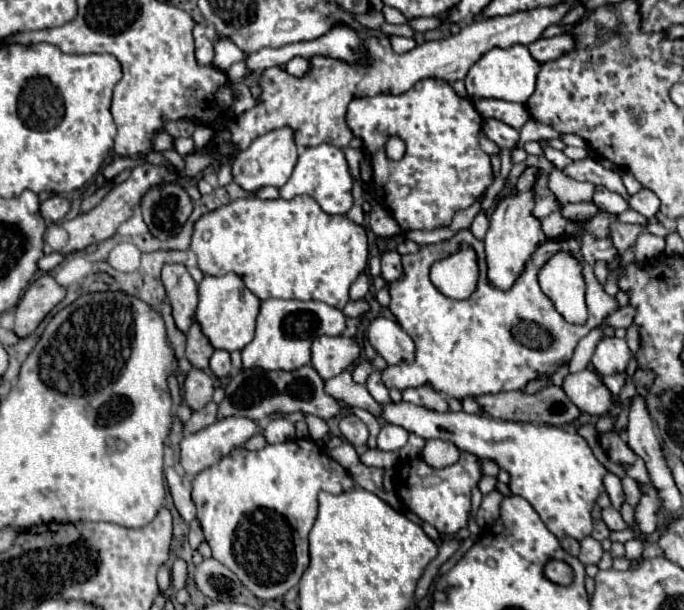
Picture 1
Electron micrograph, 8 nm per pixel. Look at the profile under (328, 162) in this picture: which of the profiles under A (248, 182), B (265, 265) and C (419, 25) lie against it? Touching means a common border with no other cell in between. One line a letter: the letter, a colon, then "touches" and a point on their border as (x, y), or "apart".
A: touches (292, 170)
B: touches (315, 200)
C: apart

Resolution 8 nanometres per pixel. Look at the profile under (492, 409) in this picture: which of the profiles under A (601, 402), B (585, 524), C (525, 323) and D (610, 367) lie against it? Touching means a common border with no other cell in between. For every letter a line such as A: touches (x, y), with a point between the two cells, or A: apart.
A: touches (570, 399)
B: touches (524, 421)
C: touches (498, 392)
D: apart

